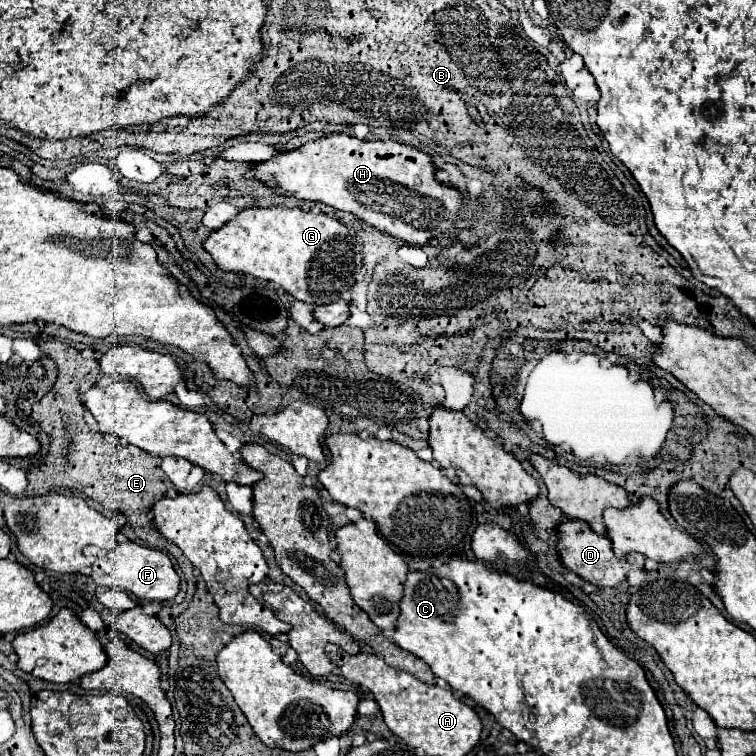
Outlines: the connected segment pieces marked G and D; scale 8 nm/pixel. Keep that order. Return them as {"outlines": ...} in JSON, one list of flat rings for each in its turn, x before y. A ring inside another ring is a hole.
{"outlines":[[[245,208,221,230,211,232,203,240,203,248,221,270,275,282,295,300,315,306,339,300,361,270,359,244,349,236,349,230,337,218,301,208]],[[563,520,557,526,557,552,559,558,563,562,565,568,569,568,571,572,575,572,577,576,581,576,583,580,595,584,595,586,617,586,621,580,625,580,625,576,629,574,629,570,643,570,643,556,641,554,627,554,623,558,613,556,611,550,611,542,607,536,595,534,585,522,577,522,577,520]]]}

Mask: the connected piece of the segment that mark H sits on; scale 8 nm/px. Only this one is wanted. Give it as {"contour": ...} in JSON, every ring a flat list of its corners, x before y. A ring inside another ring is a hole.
{"contour":[[329,134,255,164,243,178,261,180,275,194,315,200,351,212,389,236,423,246,439,232,451,230,451,218,457,218,463,210,461,194,439,184,433,178,435,170,431,158,413,146,395,140,365,142,349,134]]}

